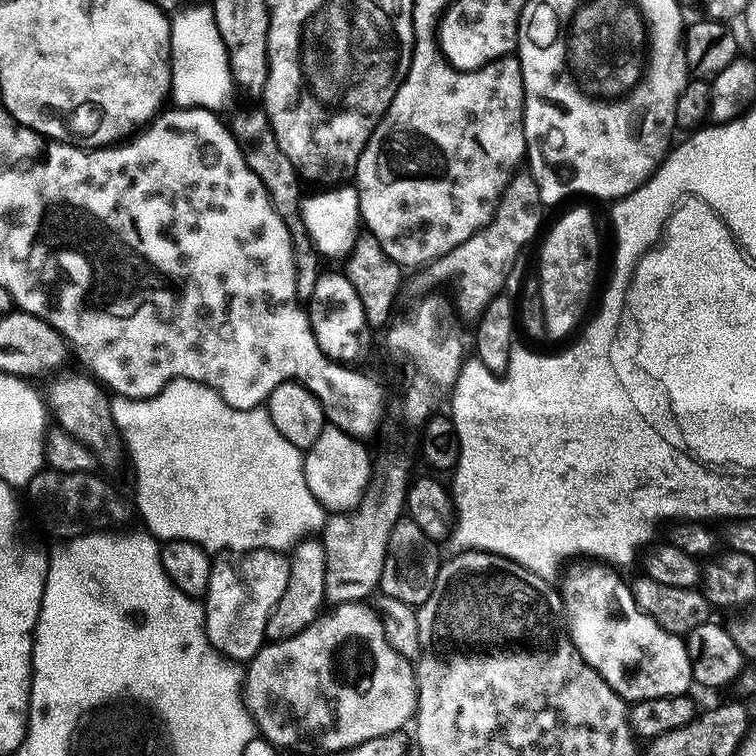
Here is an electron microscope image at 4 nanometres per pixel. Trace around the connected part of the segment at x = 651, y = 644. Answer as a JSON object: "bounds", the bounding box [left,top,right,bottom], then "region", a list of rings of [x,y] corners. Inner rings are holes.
{"bounds":[560,562,693,702],"region":[[[586,562],[590,564],[572,564],[568,568],[568,573],[564,576],[564,581],[560,584],[560,596],[564,599],[564,612],[568,615],[568,625],[566,631],[572,638],[572,645],[582,654],[582,658],[589,664],[593,670],[605,680],[611,688],[619,695],[621,700],[625,702],[635,702],[637,700],[649,700],[650,698],[662,698],[663,696],[682,696],[689,691],[688,687],[693,687],[692,667],[690,666],[690,658],[688,657],[688,645],[675,632],[667,632],[662,626],[658,626],[658,622],[654,622],[654,618],[650,618],[638,607],[634,602],[634,594],[630,587],[629,581],[623,580],[619,576],[615,567],[609,566],[604,562]]]}

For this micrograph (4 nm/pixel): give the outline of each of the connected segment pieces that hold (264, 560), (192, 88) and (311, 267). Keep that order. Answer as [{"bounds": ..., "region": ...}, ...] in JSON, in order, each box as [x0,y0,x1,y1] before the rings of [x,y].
[{"bounds":[202,548,290,662],"region":[[[253,548],[243,553],[240,560],[213,559],[208,593],[202,597],[204,631],[213,646],[229,660],[247,662],[264,647],[264,630],[270,610],[282,598],[290,578],[290,560],[275,548]]]},{"bounds":[174,7,233,109],"region":[[[185,7],[174,20],[174,100],[182,108],[219,109],[226,92],[233,87],[232,69],[228,60],[220,60],[224,43],[219,36],[216,20],[209,9]]]},{"bounds":[242,140,322,302],"region":[[[262,140],[260,146],[243,145],[242,151],[250,170],[258,174],[262,186],[268,192],[268,197],[272,200],[272,205],[276,212],[284,220],[284,225],[288,227],[288,233],[292,235],[292,253],[296,263],[296,294],[295,299],[300,302],[308,302],[312,299],[312,291],[322,275],[322,257],[316,251],[315,244],[312,243],[311,234],[307,228],[307,222],[301,212],[302,205],[302,181],[299,174],[294,170],[290,158],[282,154],[282,146],[278,146],[276,140]]]}]

